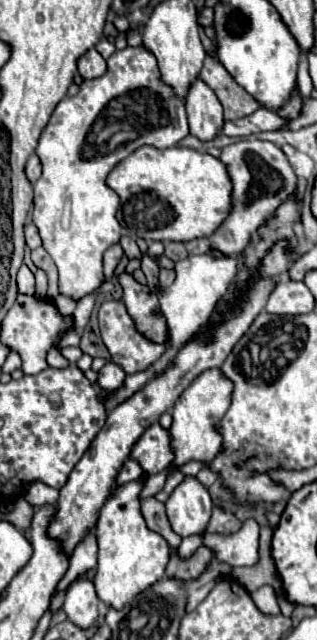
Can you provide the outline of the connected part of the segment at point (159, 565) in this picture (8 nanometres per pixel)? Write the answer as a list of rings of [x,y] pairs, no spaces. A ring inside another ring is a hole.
[[[129,482],[127,486],[119,486],[119,490],[103,504],[95,526],[99,540],[99,562],[93,584],[99,600],[107,608],[115,610],[123,610],[135,600],[135,596],[139,596],[149,586],[165,578],[165,566],[171,556],[165,538],[161,534],[147,530],[147,524],[139,514],[141,488],[143,482]]]

